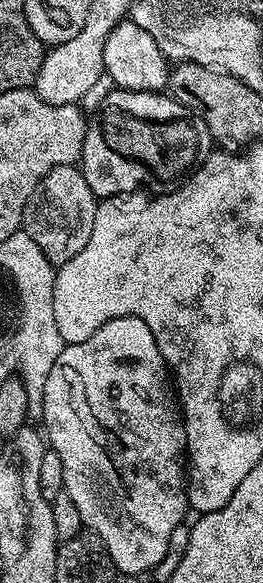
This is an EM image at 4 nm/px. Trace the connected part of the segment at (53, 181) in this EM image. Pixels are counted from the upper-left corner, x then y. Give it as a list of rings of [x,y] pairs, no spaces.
[[[72,164],[55,166],[31,194],[23,213],[23,230],[35,238],[52,264],[63,265],[87,246],[95,226],[98,203],[98,197],[93,195],[91,186],[87,186],[87,178],[83,178],[80,167]]]

